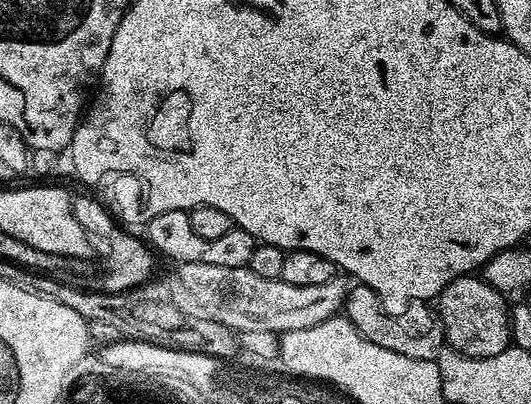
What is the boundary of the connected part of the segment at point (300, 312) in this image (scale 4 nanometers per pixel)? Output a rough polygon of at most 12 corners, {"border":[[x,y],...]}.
{"border":[[180,263],[161,301],[231,332],[310,329],[352,284],[289,285],[246,267]]}

